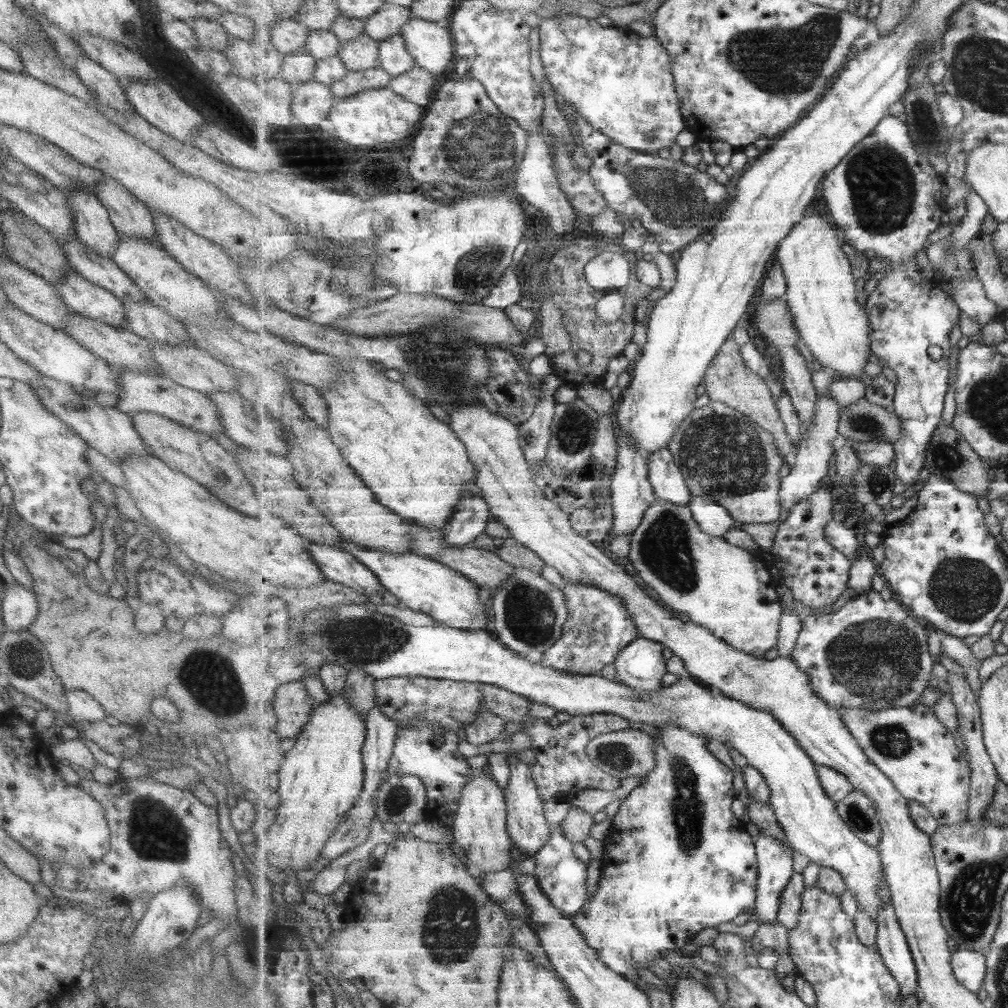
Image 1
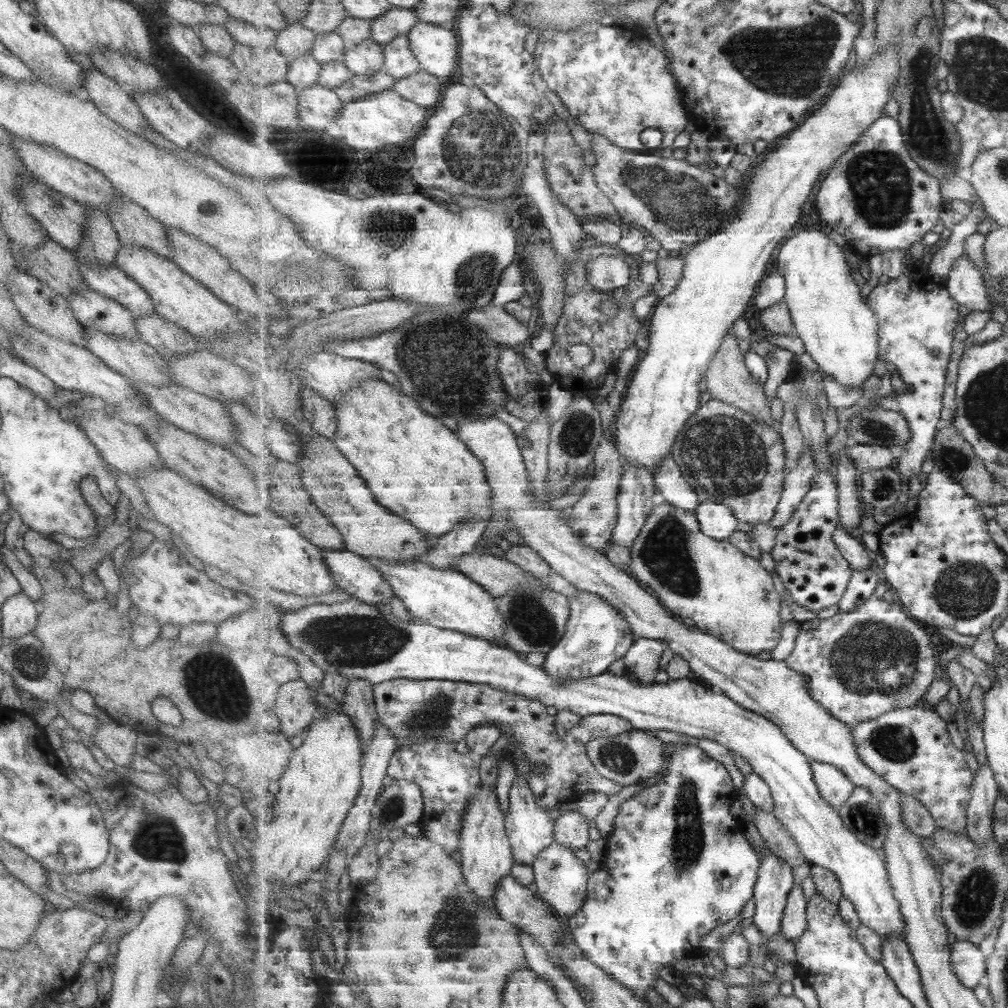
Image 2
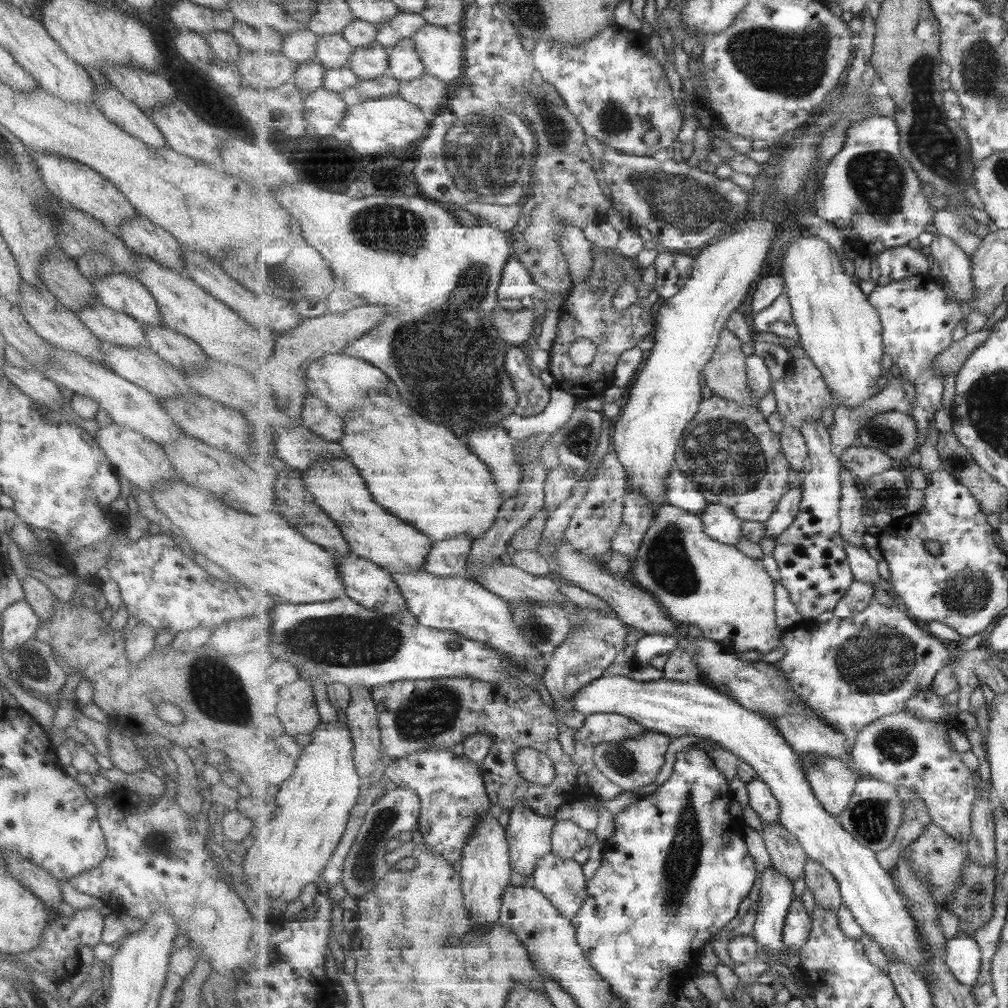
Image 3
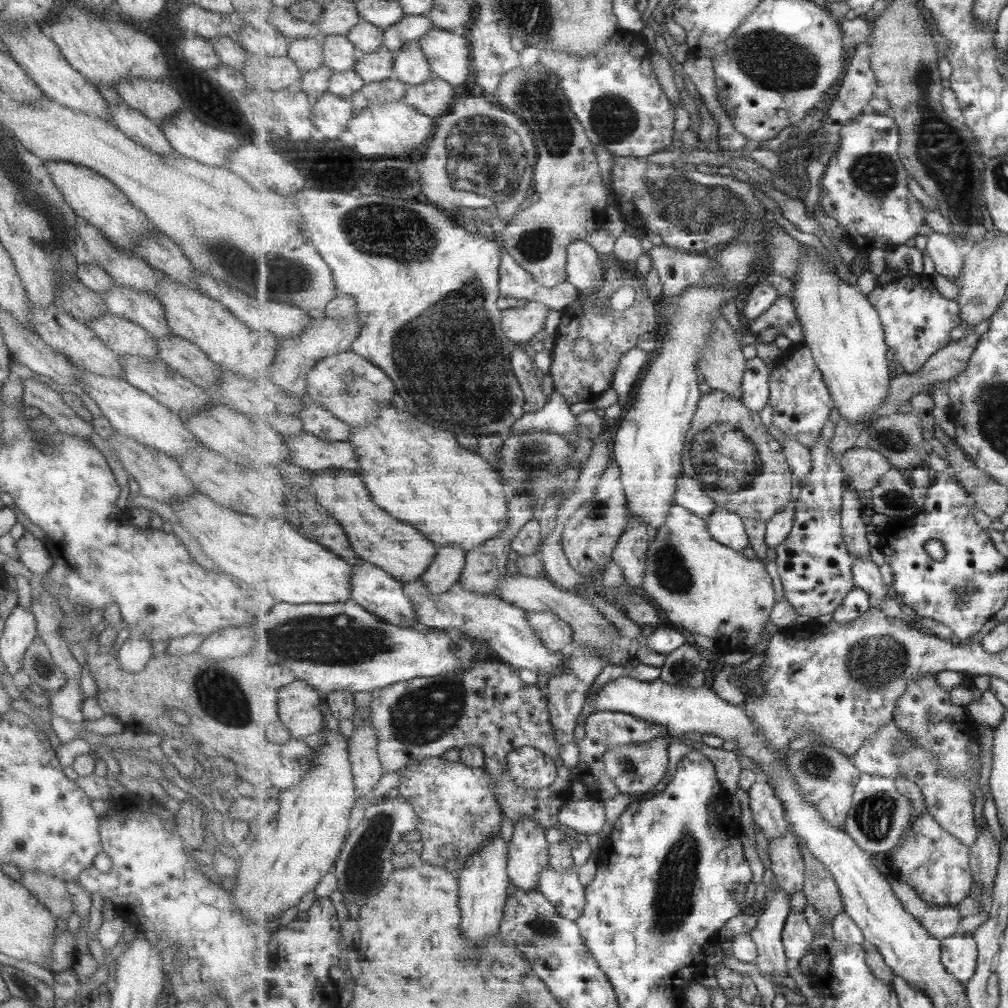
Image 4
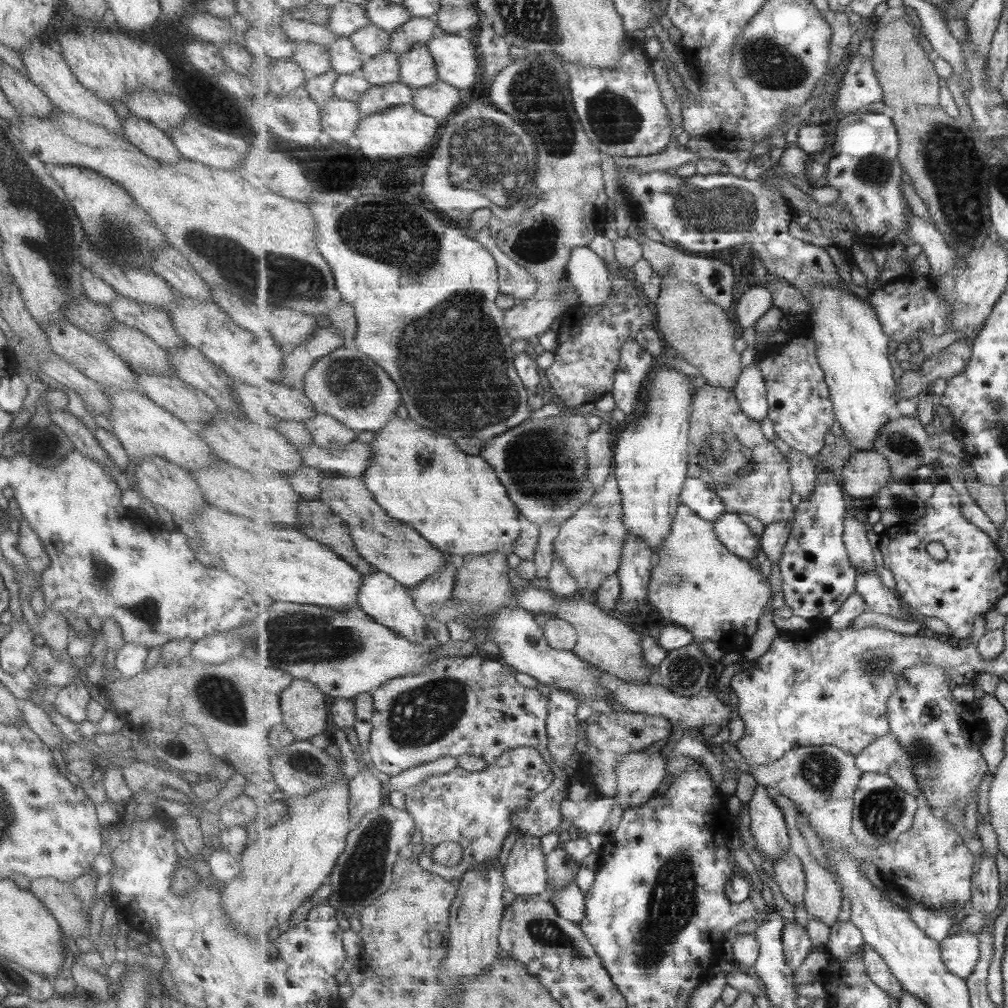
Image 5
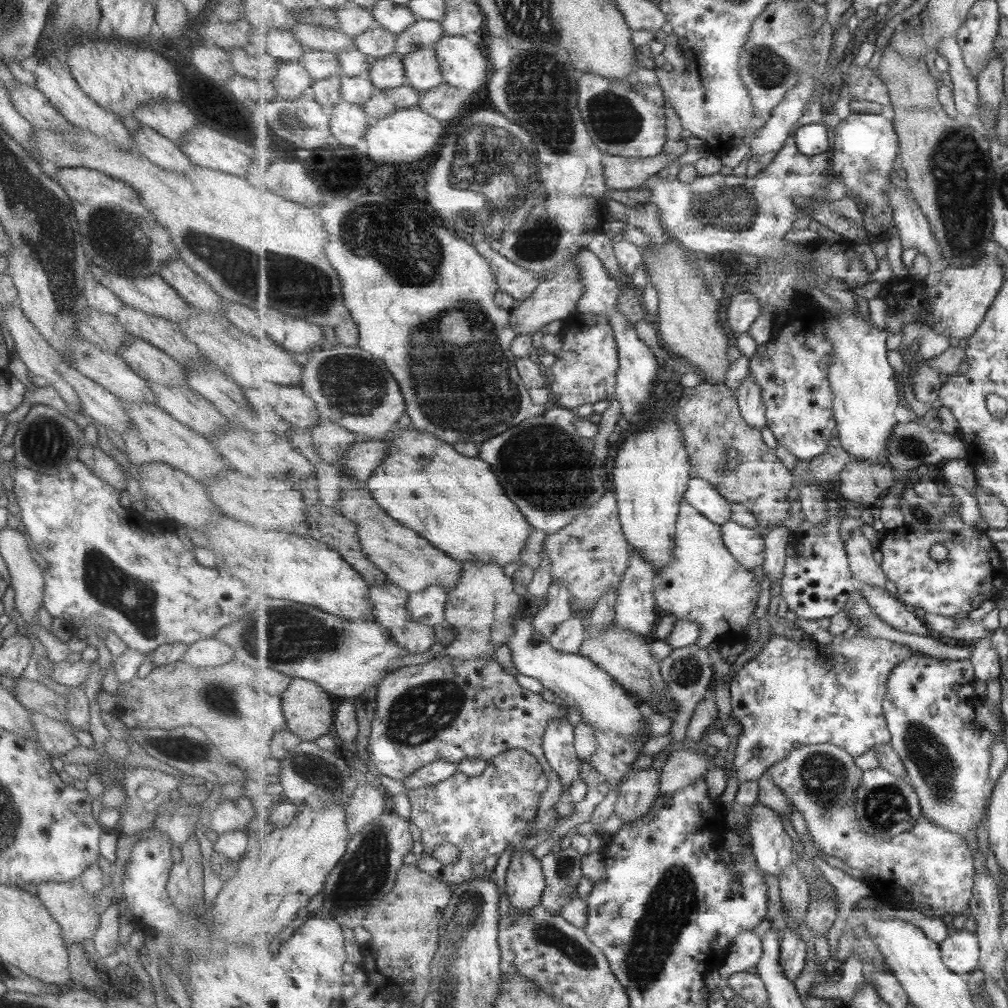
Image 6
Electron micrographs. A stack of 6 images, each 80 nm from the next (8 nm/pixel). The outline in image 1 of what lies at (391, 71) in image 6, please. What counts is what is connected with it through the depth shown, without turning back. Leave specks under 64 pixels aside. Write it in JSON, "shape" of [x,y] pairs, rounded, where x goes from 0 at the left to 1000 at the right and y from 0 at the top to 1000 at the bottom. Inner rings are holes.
{"shape":[[[360,35],[356,39],[341,42],[336,56],[347,71],[362,70],[377,64],[377,46],[376,41]]]}

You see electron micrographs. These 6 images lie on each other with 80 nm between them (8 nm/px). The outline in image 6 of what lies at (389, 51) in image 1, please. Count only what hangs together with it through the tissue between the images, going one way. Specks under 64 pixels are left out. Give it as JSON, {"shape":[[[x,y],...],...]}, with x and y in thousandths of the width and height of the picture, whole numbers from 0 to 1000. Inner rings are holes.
{"shape":[[[418,49],[401,56],[403,81],[417,91],[426,91],[441,82],[432,51]]]}

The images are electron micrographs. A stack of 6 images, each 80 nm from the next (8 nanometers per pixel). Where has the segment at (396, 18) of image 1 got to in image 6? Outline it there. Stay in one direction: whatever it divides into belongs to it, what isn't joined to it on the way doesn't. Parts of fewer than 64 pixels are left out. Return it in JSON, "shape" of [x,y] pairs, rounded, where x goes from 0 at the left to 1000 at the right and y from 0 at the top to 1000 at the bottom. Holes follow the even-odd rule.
{"shape":[[[416,19],[394,37],[392,53],[404,56],[418,49],[432,48],[441,36],[438,21]]]}

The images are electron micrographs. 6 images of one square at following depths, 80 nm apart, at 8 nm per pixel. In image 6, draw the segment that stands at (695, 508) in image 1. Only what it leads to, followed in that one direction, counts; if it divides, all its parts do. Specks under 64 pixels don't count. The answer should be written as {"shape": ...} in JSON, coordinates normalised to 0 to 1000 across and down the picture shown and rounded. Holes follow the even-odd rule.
{"shape":[[[725,517],[716,523],[721,545],[739,563],[747,566],[758,560],[760,542],[753,524],[741,524]]]}

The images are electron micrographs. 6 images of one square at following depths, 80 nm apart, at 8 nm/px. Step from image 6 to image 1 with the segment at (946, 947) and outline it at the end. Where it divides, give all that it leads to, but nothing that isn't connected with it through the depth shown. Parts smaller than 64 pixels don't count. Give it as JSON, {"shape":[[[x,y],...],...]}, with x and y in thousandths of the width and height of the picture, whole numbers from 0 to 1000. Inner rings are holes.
{"shape":[[[949,939],[944,946],[944,960],[953,976],[968,986],[979,969],[979,948],[977,944]]]}

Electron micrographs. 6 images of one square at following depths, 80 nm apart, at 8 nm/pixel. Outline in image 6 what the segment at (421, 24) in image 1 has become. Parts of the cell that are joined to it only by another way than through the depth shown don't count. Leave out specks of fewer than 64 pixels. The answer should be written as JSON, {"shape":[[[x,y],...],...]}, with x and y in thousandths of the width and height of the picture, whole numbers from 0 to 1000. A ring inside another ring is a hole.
{"shape":[[[441,35],[432,46],[432,50],[441,82],[456,87],[464,94],[477,89],[483,83],[483,77],[485,77],[485,60],[484,56],[477,52],[475,44],[469,44],[467,40],[457,36]]]}

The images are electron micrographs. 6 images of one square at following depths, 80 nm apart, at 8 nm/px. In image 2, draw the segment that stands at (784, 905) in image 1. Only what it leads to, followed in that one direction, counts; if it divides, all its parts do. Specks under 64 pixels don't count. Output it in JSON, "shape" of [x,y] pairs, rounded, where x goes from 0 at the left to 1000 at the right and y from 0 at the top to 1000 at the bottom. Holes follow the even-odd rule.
{"shape":[[[788,878],[783,888],[783,897],[777,910],[776,926],[781,933],[790,936],[799,927],[802,916],[802,897],[795,878]]]}

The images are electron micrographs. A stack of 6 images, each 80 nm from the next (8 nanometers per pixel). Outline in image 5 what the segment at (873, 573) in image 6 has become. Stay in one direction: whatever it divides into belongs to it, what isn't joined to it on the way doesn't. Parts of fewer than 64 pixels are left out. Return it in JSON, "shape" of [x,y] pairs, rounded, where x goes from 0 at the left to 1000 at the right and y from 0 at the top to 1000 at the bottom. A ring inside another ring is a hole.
{"shape":[[[842,502],[838,516],[838,543],[851,569],[852,567],[866,567],[870,565],[870,560],[866,554],[866,542],[860,534],[860,522],[848,514],[846,507],[847,504]]]}

